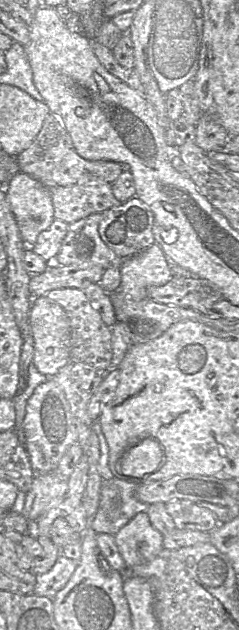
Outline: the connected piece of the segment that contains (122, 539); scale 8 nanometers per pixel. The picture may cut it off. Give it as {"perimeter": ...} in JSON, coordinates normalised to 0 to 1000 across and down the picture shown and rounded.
{"perimeter":[[[611,813],[569,816],[477,856],[536,900],[619,894],[686,871],[682,849],[640,837]]]}

